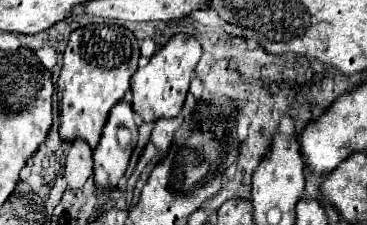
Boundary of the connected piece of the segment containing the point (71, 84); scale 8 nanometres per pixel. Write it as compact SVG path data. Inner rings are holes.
M90 24L70 34L58 76L60 90L60 138L86 140L92 148L98 144L110 108L124 98L130 78L138 68L140 42L124 26Z

